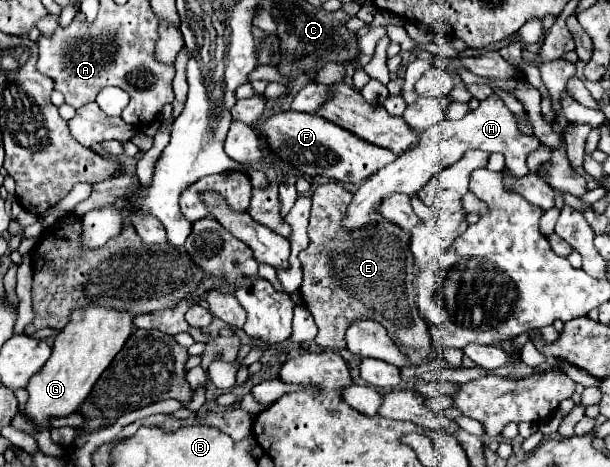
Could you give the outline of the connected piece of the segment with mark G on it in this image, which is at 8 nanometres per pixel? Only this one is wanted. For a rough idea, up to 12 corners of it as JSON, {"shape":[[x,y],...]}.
{"shape":[[84,305],[28,383],[38,427],[78,409],[134,331],[128,311]]}

